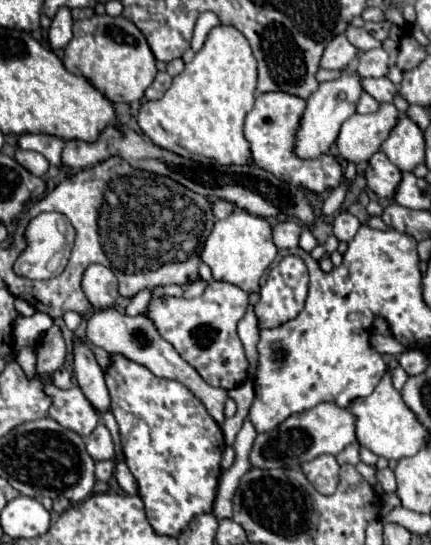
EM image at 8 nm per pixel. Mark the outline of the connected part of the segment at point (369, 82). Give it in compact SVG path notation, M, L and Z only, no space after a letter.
M362 78L362 88L378 102L392 102L398 88L388 78Z

